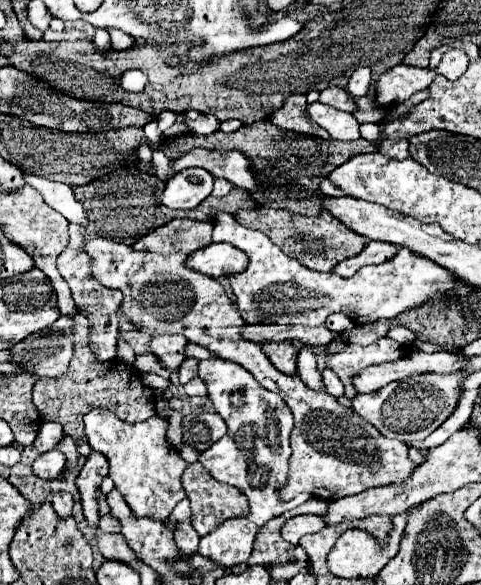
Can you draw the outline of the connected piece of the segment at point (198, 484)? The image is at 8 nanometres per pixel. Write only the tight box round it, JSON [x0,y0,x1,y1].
[183,462,249,536]

